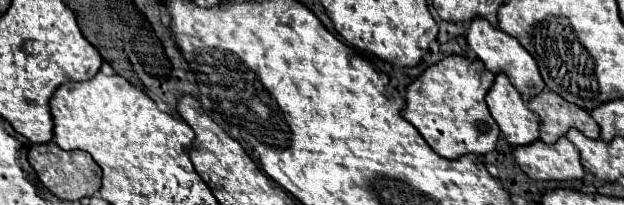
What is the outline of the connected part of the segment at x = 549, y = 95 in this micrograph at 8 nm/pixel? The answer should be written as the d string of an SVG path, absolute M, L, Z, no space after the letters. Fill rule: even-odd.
M541 92L535 98L527 100L527 108L539 114L541 118L541 140L547 144L555 144L567 130L575 128L587 138L599 138L597 122L581 108L569 104L561 96L553 92Z

